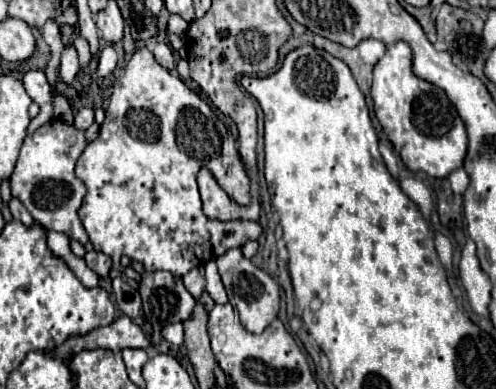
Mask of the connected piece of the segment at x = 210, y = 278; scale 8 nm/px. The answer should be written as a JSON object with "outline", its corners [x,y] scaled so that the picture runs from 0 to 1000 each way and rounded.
{"outline":[[[413,686],[417,692],[417,753],[429,763],[433,779],[458,779],[458,753],[446,728],[446,712],[438,702],[438,686]]]}

